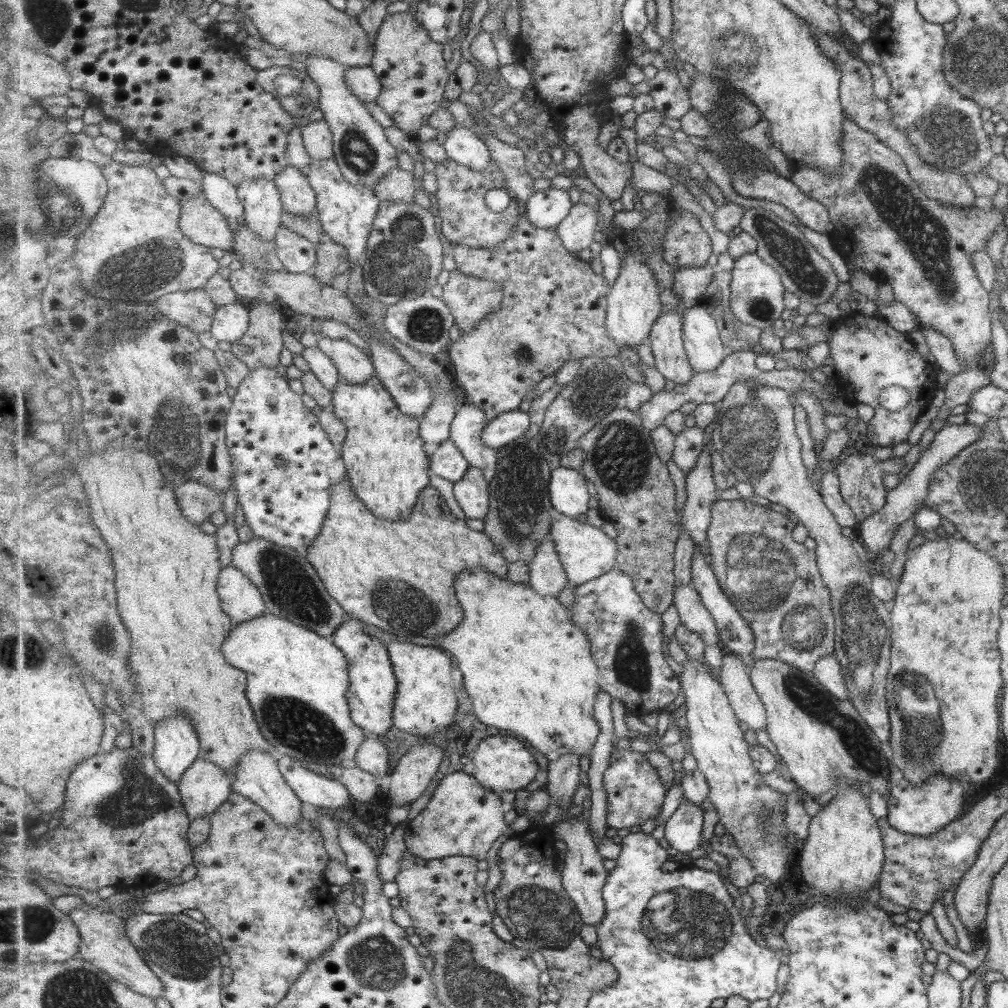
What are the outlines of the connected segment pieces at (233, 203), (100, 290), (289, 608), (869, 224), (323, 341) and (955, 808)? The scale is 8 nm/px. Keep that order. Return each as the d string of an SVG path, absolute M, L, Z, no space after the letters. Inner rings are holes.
M207 171L202 173L204 183L202 188L205 196L215 208L222 211L235 235L235 232L240 230L240 226L246 222L246 212L238 195L238 186L219 174L207 173Z
M112 159L101 167L110 189L92 226L77 238L73 253L74 264L80 270L78 282L82 282L82 287L95 298L123 301L125 304L149 304L169 293L204 288L219 270L219 262L213 258L211 250L183 234L182 203L167 193L165 184L153 169L147 166L128 166Z
M255 536L234 548L232 564L262 592L267 614L278 615L328 639L334 638L337 629L346 622L341 603L331 597L313 564L296 550Z
M846 116L842 128L840 148L843 150L843 164L839 174L827 176L817 168L791 164L792 182L826 207L833 223L833 229L827 236L846 265L864 270L877 282L889 284L894 301L904 304L916 317L918 325L928 327L949 339L954 353L966 366L964 370L979 367L979 350L983 350L989 342L991 320L987 312L987 294L981 288L969 257L986 249L985 241L1003 220L1004 214L994 207L987 211L974 206L962 209L927 198L909 174L902 157L879 141L877 136L863 131Z
M322 336L317 346L328 354L343 378L351 385L361 385L376 374L371 355L361 346L355 346L345 338L334 339Z
M932 776L922 786L914 786L913 782L901 779L897 785L891 785L890 792L886 796L887 822L895 830L910 834L911 836L929 836L951 820L957 819L963 808L963 790L953 778L944 776Z

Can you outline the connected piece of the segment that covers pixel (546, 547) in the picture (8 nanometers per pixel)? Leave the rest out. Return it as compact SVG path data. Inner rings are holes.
M550 537L539 548L535 560L530 562L528 576L530 586L543 596L559 599L570 585L568 574L561 562L553 538Z

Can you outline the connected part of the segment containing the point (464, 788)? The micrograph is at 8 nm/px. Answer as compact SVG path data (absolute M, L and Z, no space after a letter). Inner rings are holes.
M463 771L447 774L435 788L427 807L406 826L404 839L408 851L426 859L463 855L485 861L497 838L509 830L501 808L499 793L484 787L473 774Z

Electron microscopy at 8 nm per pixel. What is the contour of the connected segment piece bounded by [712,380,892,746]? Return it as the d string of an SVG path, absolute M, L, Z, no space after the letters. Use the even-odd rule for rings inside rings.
M747 380L737 383L731 388L725 400L720 402L719 418L713 425L715 450L721 454L724 463L736 474L738 482L749 482L755 494L766 498L771 503L780 504L791 511L808 530L809 536L816 541L815 549L818 554L818 567L823 570L823 578L827 578L827 586L831 586L830 607L835 617L834 656L841 665L845 682L848 684L847 700L861 716L873 734L879 734L879 742L888 744L891 730L891 718L887 708L886 676L890 662L890 631L891 622L889 609L883 602L871 596L871 576L865 570L863 562L859 562L857 552L853 552L849 538L839 534L839 526L833 520L831 511L826 507L822 495L814 488L810 472L802 457L802 439L797 430L795 405L791 402L790 394L778 387L757 383L757 380Z

